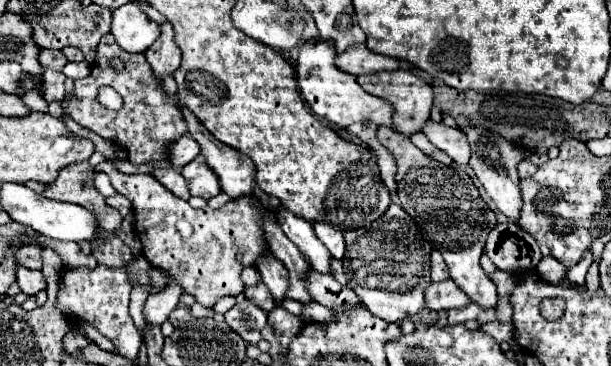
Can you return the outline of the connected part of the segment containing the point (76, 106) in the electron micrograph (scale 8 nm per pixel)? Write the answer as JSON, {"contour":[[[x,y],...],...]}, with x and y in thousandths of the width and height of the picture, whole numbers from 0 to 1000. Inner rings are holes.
{"contour":[[[172,96],[162,112],[159,161],[149,178],[146,210],[123,221],[119,265],[106,281],[106,309],[123,325],[129,342],[155,358],[159,369],[178,380],[185,396],[201,402],[208,418],[211,445],[250,445],[250,440],[273,440],[277,402],[286,380],[306,363],[306,336],[290,287],[290,270],[277,260],[267,238],[267,221],[250,205],[247,178],[241,172],[234,145],[205,145],[182,96]],[[195,156],[205,172],[201,194],[188,194],[182,183],[182,161]],[[165,232],[182,232],[198,265],[201,292],[195,303],[178,303],[159,276],[159,243]]]}

